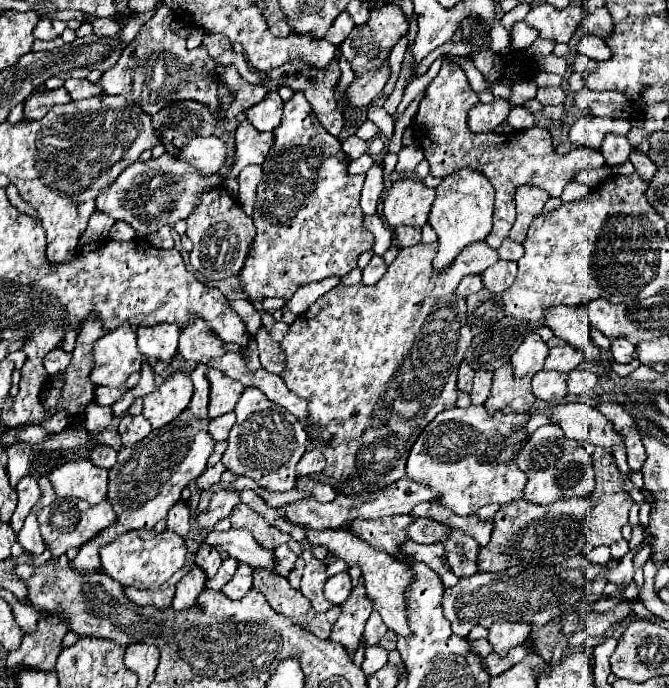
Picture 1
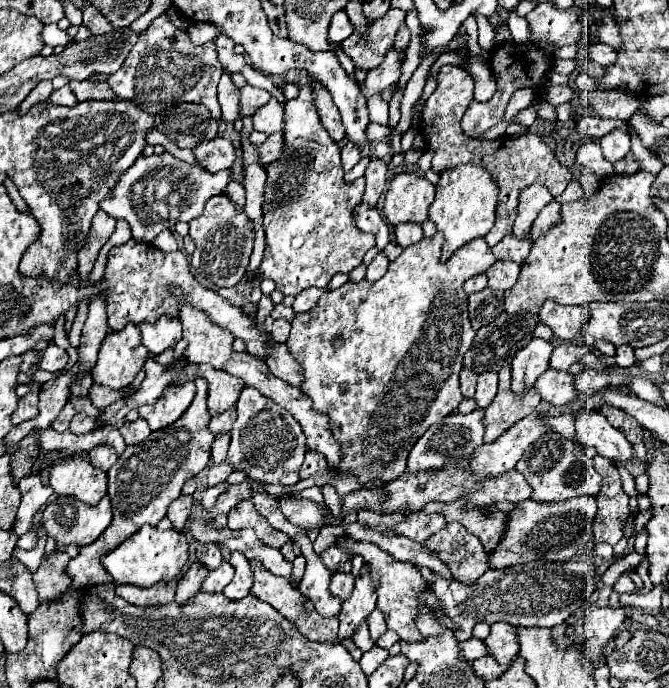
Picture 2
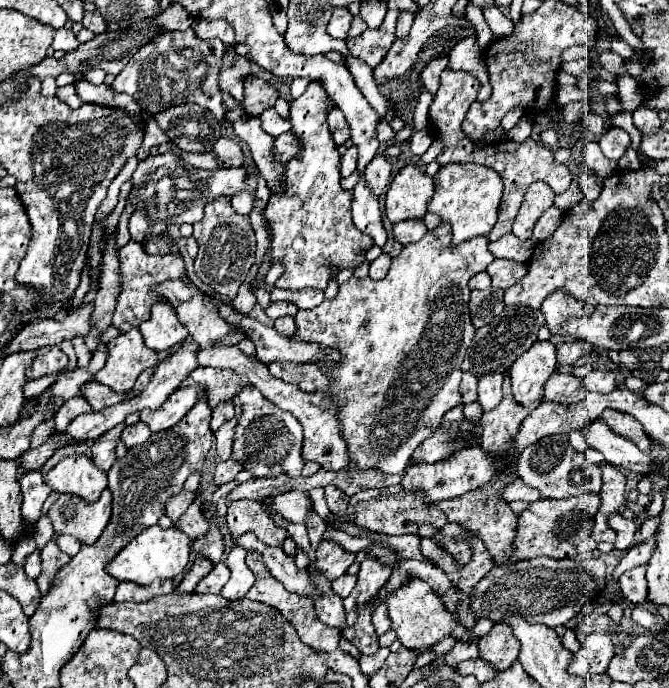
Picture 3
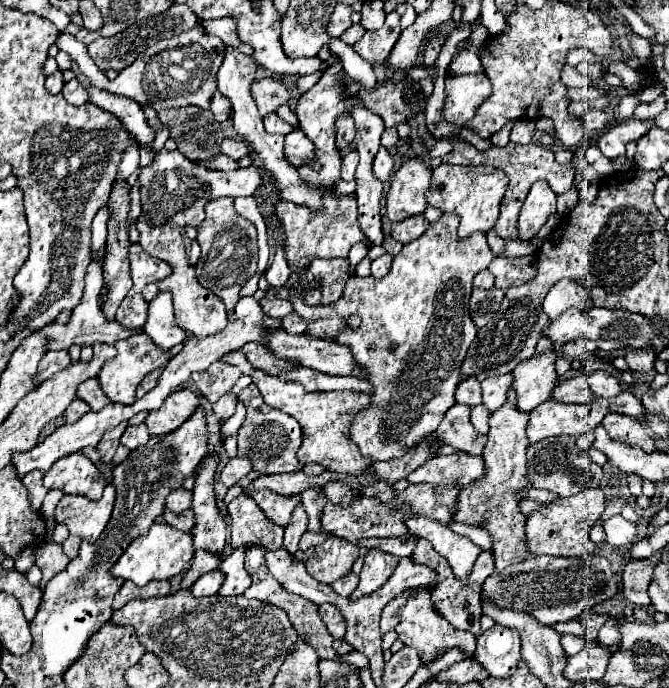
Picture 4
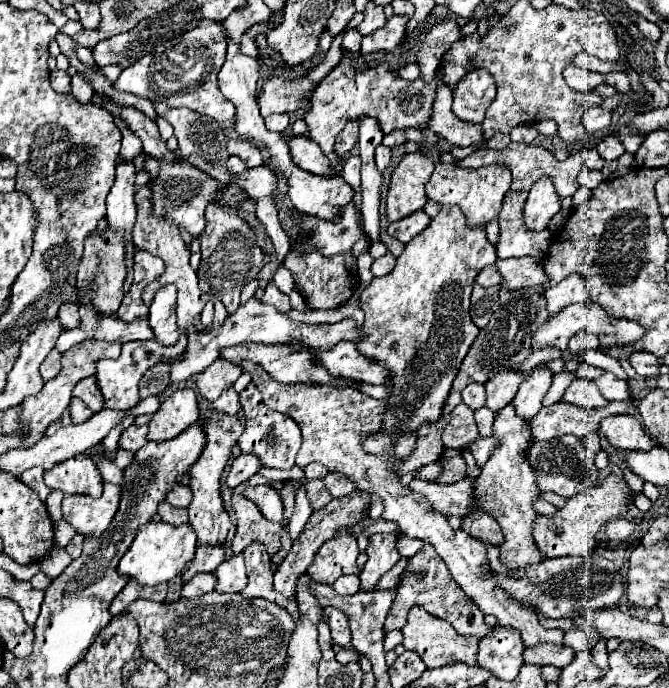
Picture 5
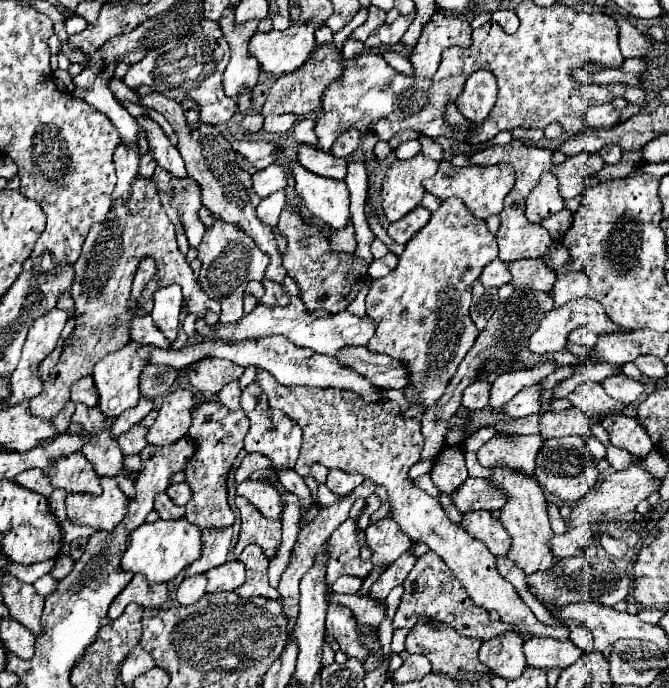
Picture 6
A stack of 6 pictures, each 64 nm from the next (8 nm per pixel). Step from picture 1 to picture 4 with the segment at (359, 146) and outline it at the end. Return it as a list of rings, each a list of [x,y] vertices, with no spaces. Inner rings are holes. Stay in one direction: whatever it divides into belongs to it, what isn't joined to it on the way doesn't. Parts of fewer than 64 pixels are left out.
[[[352,150],[352,152],[348,152],[344,156],[344,162],[342,162],[342,178],[344,180],[354,180],[356,166],[358,166],[358,152]]]

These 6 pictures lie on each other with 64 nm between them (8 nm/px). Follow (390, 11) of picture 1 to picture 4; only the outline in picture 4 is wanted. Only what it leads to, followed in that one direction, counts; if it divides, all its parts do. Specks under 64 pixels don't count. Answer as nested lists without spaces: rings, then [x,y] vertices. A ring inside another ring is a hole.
[[[392,12],[392,14],[386,16],[384,26],[380,30],[366,32],[362,36],[362,40],[358,44],[354,44],[354,50],[364,60],[368,60],[370,64],[384,62],[390,56],[398,36],[400,36],[400,32],[402,32],[402,28],[400,28],[400,14]]]

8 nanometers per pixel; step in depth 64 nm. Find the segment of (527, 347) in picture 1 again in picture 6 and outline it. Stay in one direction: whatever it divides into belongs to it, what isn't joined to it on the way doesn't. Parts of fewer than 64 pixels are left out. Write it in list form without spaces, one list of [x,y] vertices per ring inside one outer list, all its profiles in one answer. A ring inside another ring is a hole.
[[[538,384],[532,388],[524,388],[524,392],[520,392],[516,398],[512,398],[508,404],[502,406],[502,412],[506,412],[512,418],[524,418],[524,416],[540,410],[538,398],[540,398]]]

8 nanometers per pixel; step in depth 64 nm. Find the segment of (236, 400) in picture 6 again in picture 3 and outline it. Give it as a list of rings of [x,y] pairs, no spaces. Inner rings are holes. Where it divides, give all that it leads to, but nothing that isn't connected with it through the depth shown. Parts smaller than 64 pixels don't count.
[[[222,402],[218,404],[214,410],[212,410],[212,422],[210,422],[210,428],[212,430],[218,430],[224,422],[232,420],[234,418],[234,404],[232,402]]]

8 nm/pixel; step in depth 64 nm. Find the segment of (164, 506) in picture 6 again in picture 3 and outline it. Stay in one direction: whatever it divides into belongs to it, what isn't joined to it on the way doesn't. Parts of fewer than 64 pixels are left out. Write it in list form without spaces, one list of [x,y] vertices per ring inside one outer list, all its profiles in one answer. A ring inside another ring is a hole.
[[[194,502],[194,504],[190,504],[190,508],[174,522],[174,526],[178,528],[178,530],[182,530],[184,534],[188,534],[192,540],[196,538],[196,536],[200,536],[200,534],[204,534],[206,532],[206,518],[202,516],[202,512],[200,512],[200,508],[198,508],[198,502]]]

